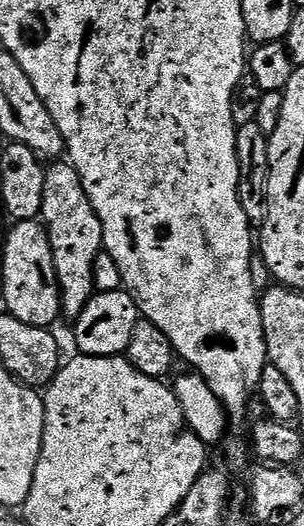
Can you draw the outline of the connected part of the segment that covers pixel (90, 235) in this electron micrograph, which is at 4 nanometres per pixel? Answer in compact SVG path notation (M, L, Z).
M55 162L46 169L42 227L51 239L55 277L59 283L59 306L68 321L75 321L95 295L94 266L103 252L103 227L83 189L81 178L70 162Z

